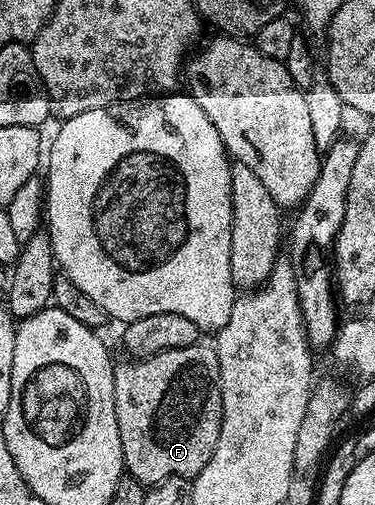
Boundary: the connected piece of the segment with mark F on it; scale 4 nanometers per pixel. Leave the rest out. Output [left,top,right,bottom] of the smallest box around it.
[114,344,222,487]

